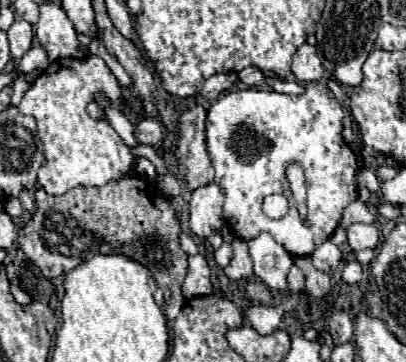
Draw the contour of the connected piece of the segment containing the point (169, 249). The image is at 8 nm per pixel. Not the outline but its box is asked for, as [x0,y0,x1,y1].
[19,177,187,321]

